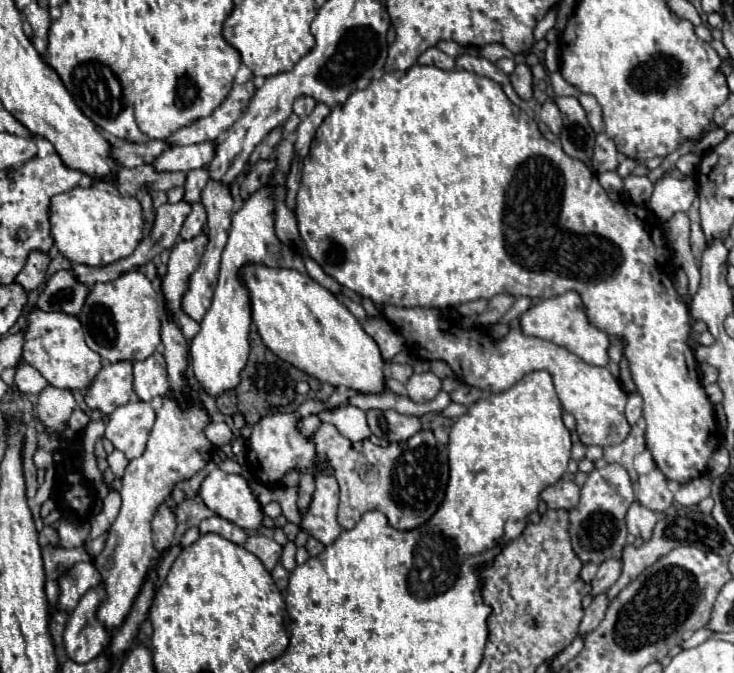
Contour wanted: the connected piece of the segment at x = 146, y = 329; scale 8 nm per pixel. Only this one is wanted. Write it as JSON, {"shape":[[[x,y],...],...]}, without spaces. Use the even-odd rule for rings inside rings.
{"shape":[[[139,270],[125,272],[113,282],[97,282],[97,286],[91,288],[77,318],[83,324],[87,346],[109,362],[145,360],[157,350],[161,342],[159,292]]]}

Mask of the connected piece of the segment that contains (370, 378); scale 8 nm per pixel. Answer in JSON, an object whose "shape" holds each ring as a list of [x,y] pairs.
{"shape":[[[245,264],[241,266],[239,274],[251,296],[253,322],[263,338],[263,344],[271,352],[275,352],[281,360],[297,366],[305,374],[319,378],[321,382],[331,382],[333,386],[349,386],[363,394],[383,392],[383,358],[375,340],[365,334],[357,318],[327,288],[297,270],[269,268],[265,264]]]}

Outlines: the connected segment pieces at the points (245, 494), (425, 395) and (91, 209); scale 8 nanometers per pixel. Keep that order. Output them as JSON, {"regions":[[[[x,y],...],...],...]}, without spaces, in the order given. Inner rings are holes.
{"regions":[[[[213,468],[201,482],[199,494],[207,508],[239,528],[259,530],[263,526],[263,508],[249,478]]],[[[423,372],[423,374],[413,374],[405,386],[413,402],[429,402],[439,394],[441,380],[433,372]]],[[[77,186],[69,192],[53,196],[51,206],[49,206],[49,222],[51,222],[51,236],[55,242],[55,248],[67,260],[71,260],[75,264],[87,264],[87,266],[107,266],[109,262],[117,262],[117,260],[133,254],[133,250],[143,240],[143,228],[145,228],[139,200],[121,196],[111,188],[95,188],[95,186],[91,186],[91,188]]]]}

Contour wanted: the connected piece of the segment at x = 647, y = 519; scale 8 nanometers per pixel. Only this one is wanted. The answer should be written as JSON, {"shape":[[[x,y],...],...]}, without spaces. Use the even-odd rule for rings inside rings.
{"shape":[[[637,500],[631,502],[627,514],[625,514],[625,522],[627,522],[627,530],[633,536],[641,536],[643,540],[647,540],[651,536],[651,530],[657,522],[657,514],[645,506],[641,506]]]}

